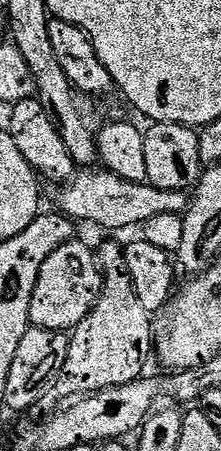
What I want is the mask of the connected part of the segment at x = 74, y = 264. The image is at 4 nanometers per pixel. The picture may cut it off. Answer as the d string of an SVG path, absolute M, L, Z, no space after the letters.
M80 241L62 243L49 257L45 257L45 265L41 265L41 273L37 273L37 285L33 289L33 301L31 302L32 324L41 327L54 327L64 333L70 332L91 311L95 299L103 288L103 272L100 260L94 250L90 251Z

